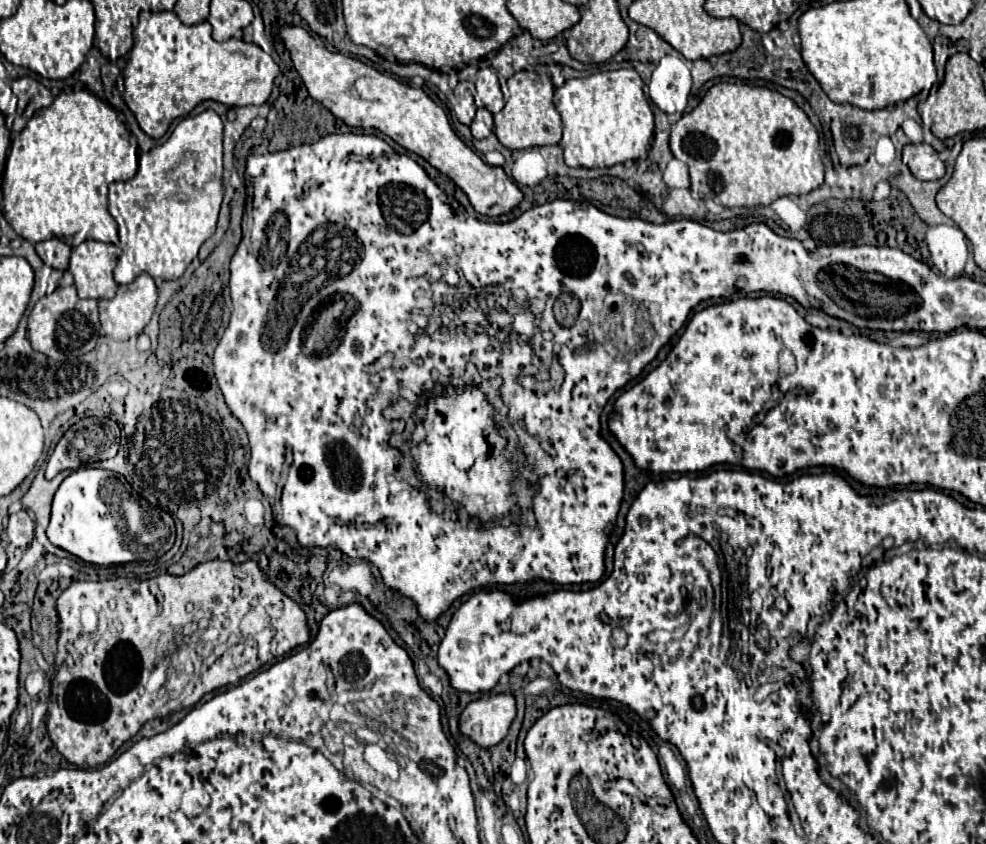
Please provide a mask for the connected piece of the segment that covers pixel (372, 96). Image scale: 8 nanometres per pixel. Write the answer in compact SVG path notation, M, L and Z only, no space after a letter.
M284 24L280 38L288 48L294 68L300 74L310 96L322 102L336 118L352 128L374 128L390 136L408 152L424 158L438 172L446 174L470 200L472 208L484 216L500 216L520 204L522 192L506 176L500 166L488 166L472 152L452 130L446 112L426 96L422 88L412 88L396 78L374 70L360 60L330 52L324 44L318 44L310 32L300 26Z

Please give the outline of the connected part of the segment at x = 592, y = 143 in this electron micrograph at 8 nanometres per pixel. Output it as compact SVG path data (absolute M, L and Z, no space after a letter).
M634 68L598 72L588 78L572 78L564 82L564 86L556 88L554 104L558 114L562 116L562 140L560 148L564 152L564 162L568 166L584 166L584 168L608 168L614 164L622 164L626 160L644 160L654 136L654 114L642 92L644 82L640 80Z

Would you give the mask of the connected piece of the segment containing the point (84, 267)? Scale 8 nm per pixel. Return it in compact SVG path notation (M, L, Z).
M86 240L72 248L70 272L80 298L112 298L118 284L112 278L112 270L120 256L120 248L96 240Z

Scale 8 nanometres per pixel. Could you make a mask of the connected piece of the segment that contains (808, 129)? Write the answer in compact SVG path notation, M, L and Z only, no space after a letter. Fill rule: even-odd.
M738 81L738 84L714 84L700 104L672 126L670 150L678 160L688 164L692 178L690 190L702 200L714 200L726 208L772 204L780 196L808 194L824 182L818 132L808 116L790 98L770 88L758 88L742 81Z

